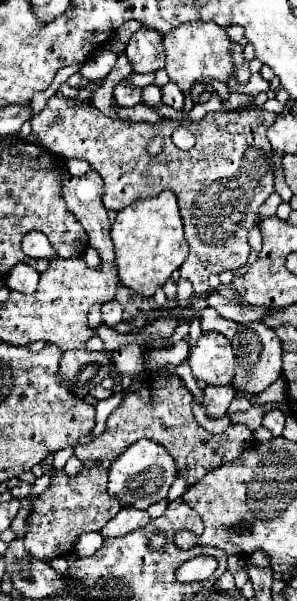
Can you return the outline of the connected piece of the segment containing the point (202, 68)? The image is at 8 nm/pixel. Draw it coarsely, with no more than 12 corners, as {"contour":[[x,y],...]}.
{"contour":[[185,22],[163,36],[165,70],[181,90],[227,84],[227,28]]}

